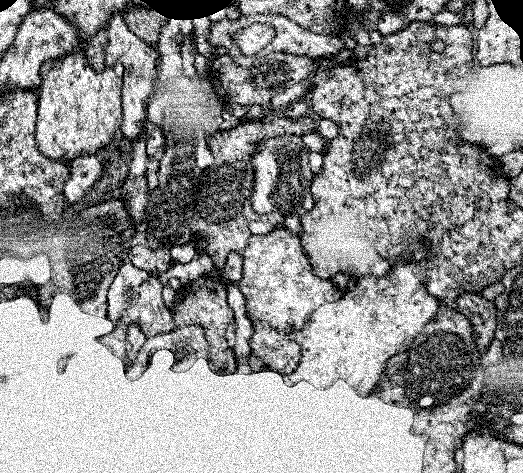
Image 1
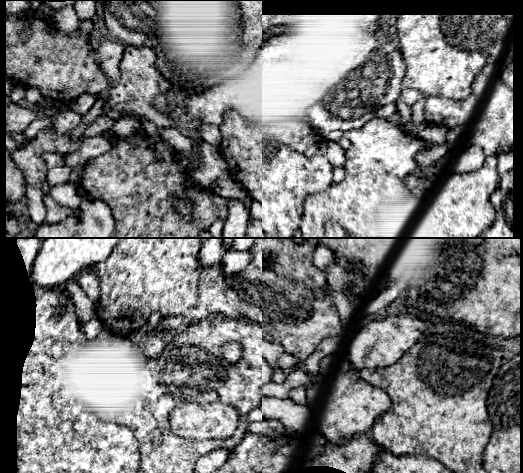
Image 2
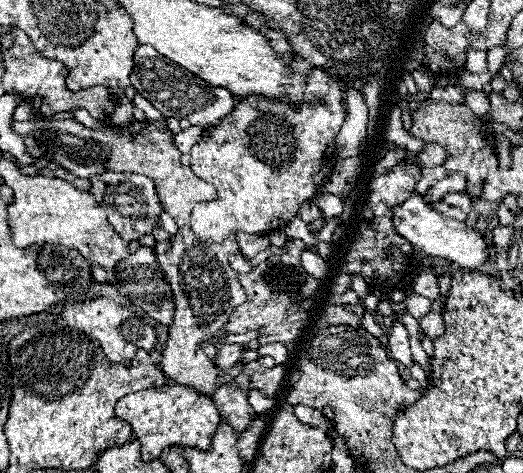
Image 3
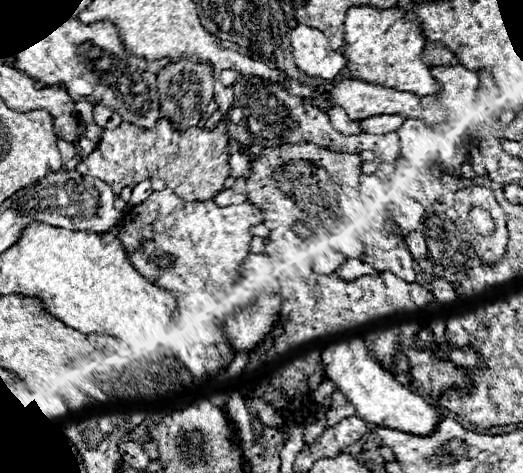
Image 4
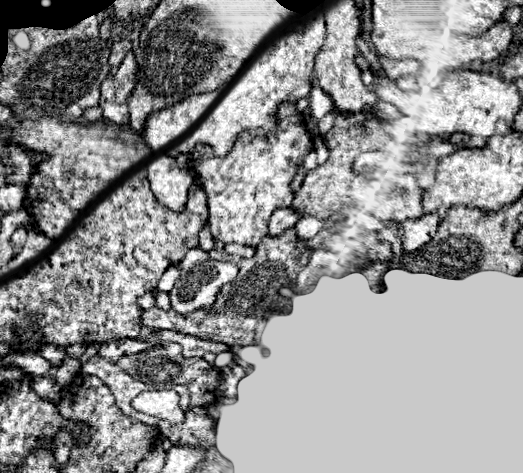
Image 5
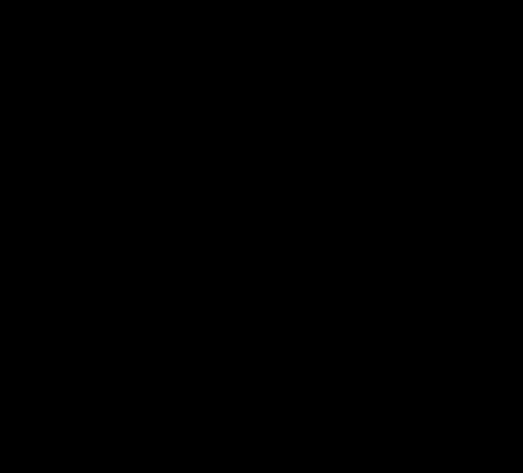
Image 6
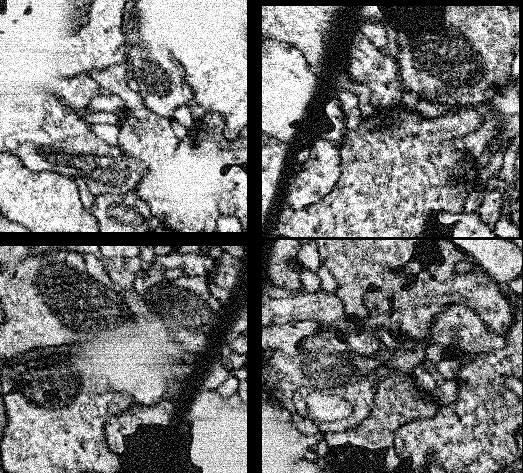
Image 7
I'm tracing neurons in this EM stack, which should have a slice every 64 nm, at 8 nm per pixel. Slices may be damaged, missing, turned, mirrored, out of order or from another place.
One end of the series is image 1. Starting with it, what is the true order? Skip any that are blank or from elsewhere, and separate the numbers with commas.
1, 5, 7, 4, 2, 3

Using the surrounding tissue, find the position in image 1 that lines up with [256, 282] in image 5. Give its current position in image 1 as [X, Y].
[230, 200]

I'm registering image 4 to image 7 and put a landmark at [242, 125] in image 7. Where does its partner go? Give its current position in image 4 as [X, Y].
[141, 256]

